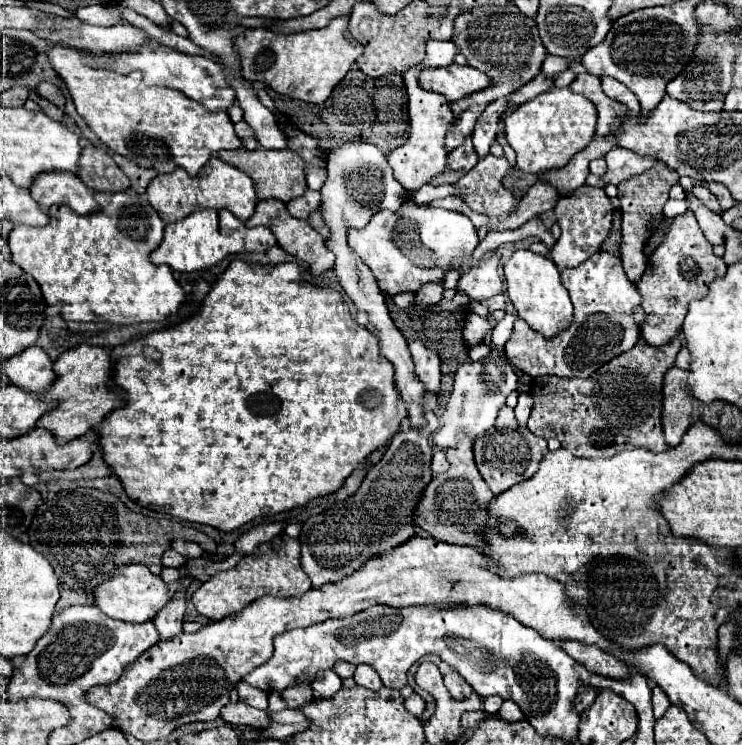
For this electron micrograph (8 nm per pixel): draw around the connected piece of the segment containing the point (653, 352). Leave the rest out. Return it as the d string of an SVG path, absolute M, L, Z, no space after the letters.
M680 335L664 347L646 345L640 341L626 353L618 355L600 367L588 379L536 377L532 381L534 409L528 419L528 429L542 439L558 439L564 449L576 457L608 459L624 449L650 449L662 453L668 449L662 433L662 379L674 367L682 347Z

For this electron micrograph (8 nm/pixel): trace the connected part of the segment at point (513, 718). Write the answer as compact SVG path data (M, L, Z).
M504 701L500 711L498 711L498 717L508 721L508 723L516 723L516 721L522 721L524 719L524 713L520 711L520 707L514 703L514 701Z

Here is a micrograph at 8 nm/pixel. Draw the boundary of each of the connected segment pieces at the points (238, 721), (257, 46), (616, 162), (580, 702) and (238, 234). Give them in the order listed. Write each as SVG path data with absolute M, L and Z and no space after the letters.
M242 701L224 705L220 717L230 725L242 725L242 727L254 727L254 729L264 729L270 725L270 717L266 711L250 707Z
M348 17L332 19L324 29L278 35L268 29L244 29L234 39L234 49L240 55L242 77L250 83L264 83L274 91L306 103L324 103L332 89L346 77L352 63L364 53L362 45L350 41Z
M614 147L604 159L608 163L606 173L600 177L604 181L604 185L618 185L636 173L648 171L654 165L654 159L640 157L628 149L620 149L620 147Z
M586 687L582 693L578 693L578 697L576 697L576 701L574 701L574 709L578 711L578 713L582 713L592 701L594 701L594 697L596 697L596 689L592 689L592 687Z
M200 209L194 215L180 219L178 223L166 225L164 239L160 247L154 249L154 253L150 255L150 261L154 265L162 265L162 263L170 265L174 271L180 271L180 273L190 273L190 271L212 267L218 261L222 261L226 255L266 251L274 245L276 245L276 237L272 235L270 229L262 225L248 229L227 209L221 209L219 212L214 209Z

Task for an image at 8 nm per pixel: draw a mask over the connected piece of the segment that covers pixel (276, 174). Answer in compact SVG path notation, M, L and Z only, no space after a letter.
M240 147L234 151L220 151L218 157L230 163L232 167L238 167L240 171L244 171L254 181L254 189L260 199L278 199L278 201L288 203L306 193L306 173L304 173L306 163L298 153L292 153L290 149L268 151L268 149L258 147L256 151L248 151Z

